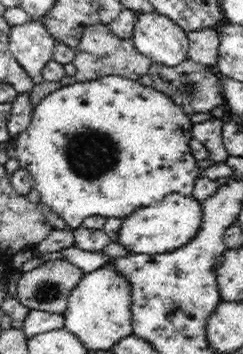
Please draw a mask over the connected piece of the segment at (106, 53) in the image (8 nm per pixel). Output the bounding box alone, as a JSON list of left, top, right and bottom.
[73,22,154,84]

